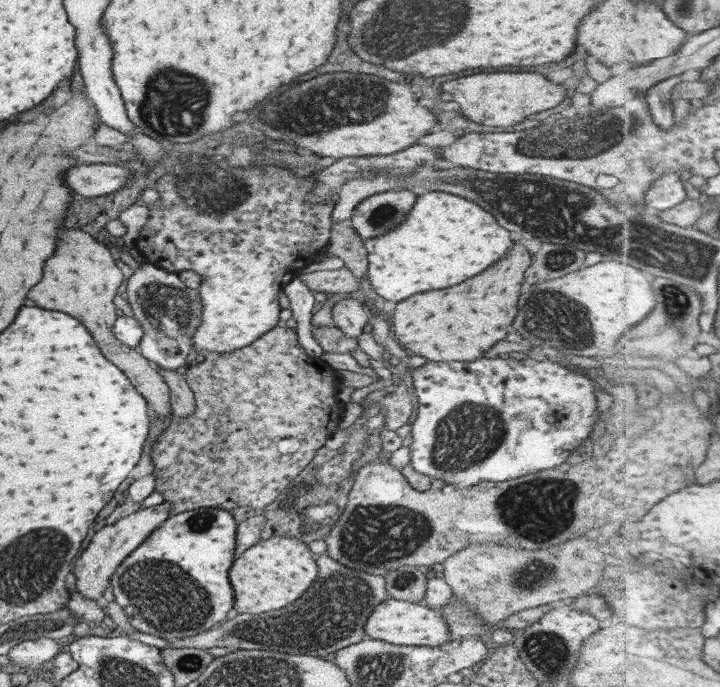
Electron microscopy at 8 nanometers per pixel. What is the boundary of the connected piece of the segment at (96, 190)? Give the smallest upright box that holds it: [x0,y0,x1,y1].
[63,164,134,198]

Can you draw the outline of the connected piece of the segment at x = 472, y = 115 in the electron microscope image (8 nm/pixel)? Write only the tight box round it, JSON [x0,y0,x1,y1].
[440,72,565,126]

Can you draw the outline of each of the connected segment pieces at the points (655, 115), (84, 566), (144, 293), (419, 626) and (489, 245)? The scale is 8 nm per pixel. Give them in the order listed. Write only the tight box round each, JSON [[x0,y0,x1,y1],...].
[[644,75,681,131],[72,501,171,602],[123,264,201,371],[363,597,452,646],[363,191,511,302]]

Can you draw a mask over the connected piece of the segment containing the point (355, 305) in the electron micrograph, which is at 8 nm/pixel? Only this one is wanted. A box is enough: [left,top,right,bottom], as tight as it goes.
[331,298,368,338]

